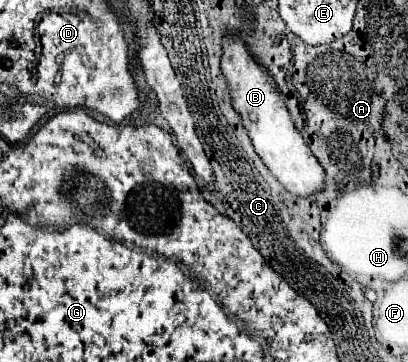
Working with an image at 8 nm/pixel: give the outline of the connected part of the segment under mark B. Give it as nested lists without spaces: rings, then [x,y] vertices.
[[[224,40],[222,72],[232,90],[232,104],[242,116],[242,122],[252,138],[254,150],[264,160],[268,170],[276,176],[276,180],[296,196],[310,196],[312,192],[320,190],[324,184],[322,166],[310,154],[302,136],[294,128],[284,102],[278,98],[278,88],[274,86],[272,76],[252,60],[244,42]]]

